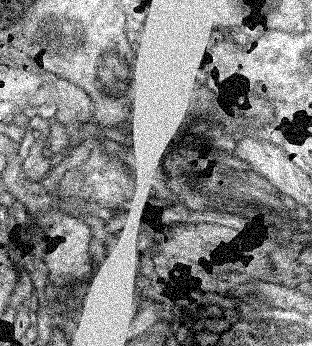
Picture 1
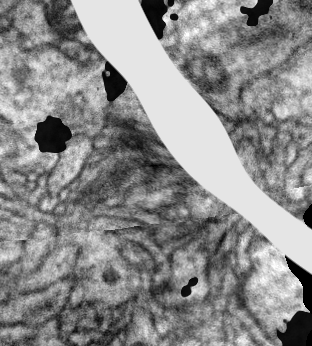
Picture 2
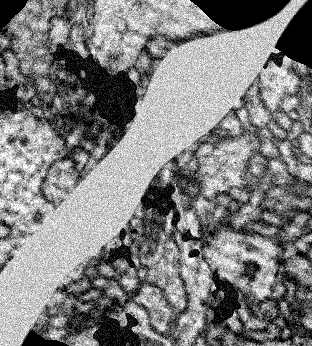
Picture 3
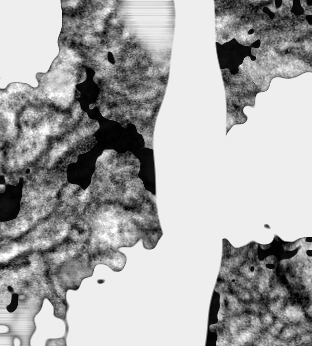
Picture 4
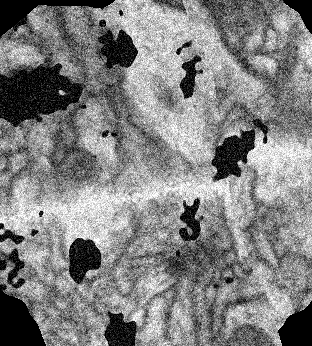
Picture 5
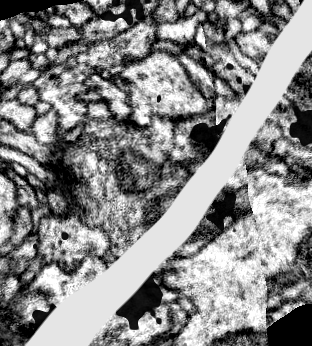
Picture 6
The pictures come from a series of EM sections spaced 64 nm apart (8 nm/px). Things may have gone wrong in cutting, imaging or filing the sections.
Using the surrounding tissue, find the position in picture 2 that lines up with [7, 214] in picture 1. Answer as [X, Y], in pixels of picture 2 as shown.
[237, 241]

